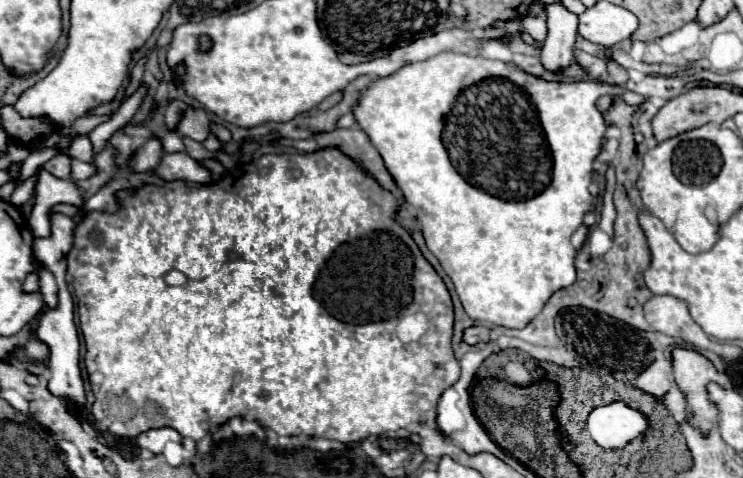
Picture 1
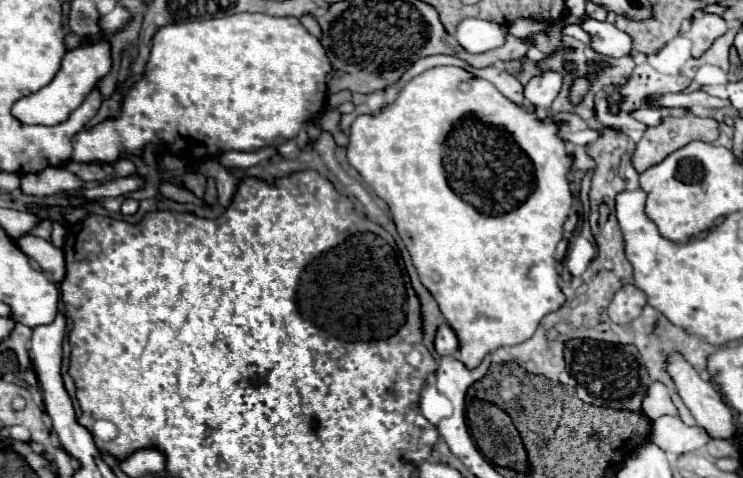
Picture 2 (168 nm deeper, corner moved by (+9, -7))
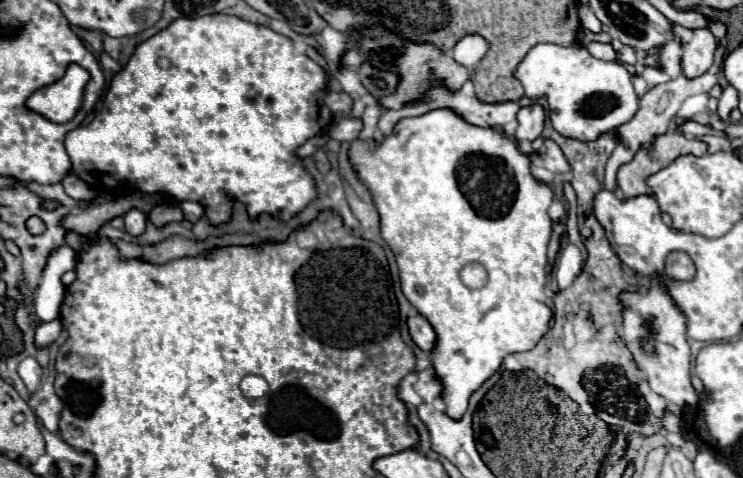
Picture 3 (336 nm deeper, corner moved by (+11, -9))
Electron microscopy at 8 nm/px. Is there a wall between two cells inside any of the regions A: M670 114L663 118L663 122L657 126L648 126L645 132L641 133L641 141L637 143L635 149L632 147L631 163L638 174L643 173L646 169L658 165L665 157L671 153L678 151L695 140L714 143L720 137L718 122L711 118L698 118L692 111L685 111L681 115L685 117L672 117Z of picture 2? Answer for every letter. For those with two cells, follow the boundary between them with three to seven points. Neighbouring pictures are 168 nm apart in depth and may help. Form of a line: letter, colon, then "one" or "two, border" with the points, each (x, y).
A: one

